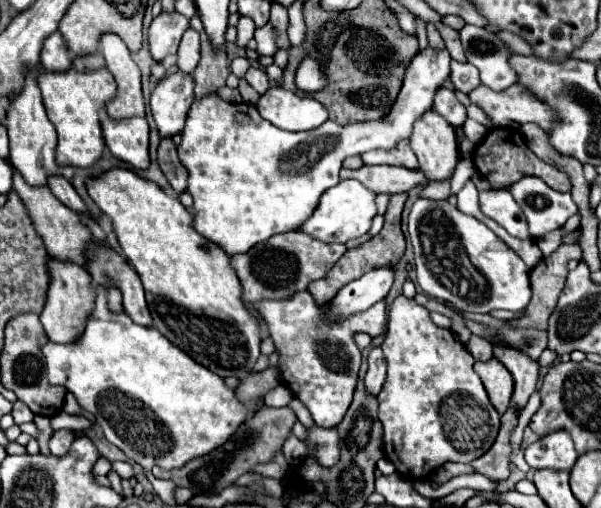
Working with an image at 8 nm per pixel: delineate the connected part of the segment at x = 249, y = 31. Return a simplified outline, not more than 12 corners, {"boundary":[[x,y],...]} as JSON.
{"boundary":[[240,16],[236,46],[246,48],[254,36],[254,22]]}

